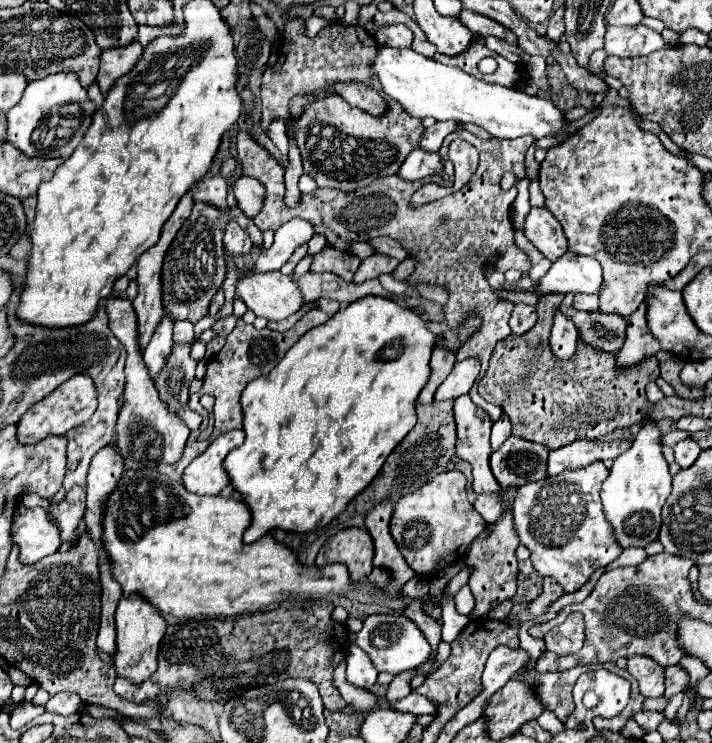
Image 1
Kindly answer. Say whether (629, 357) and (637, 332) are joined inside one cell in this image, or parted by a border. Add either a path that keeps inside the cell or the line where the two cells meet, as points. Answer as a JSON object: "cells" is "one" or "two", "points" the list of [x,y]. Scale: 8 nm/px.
{"cells":"one","points":[[636,345]]}

